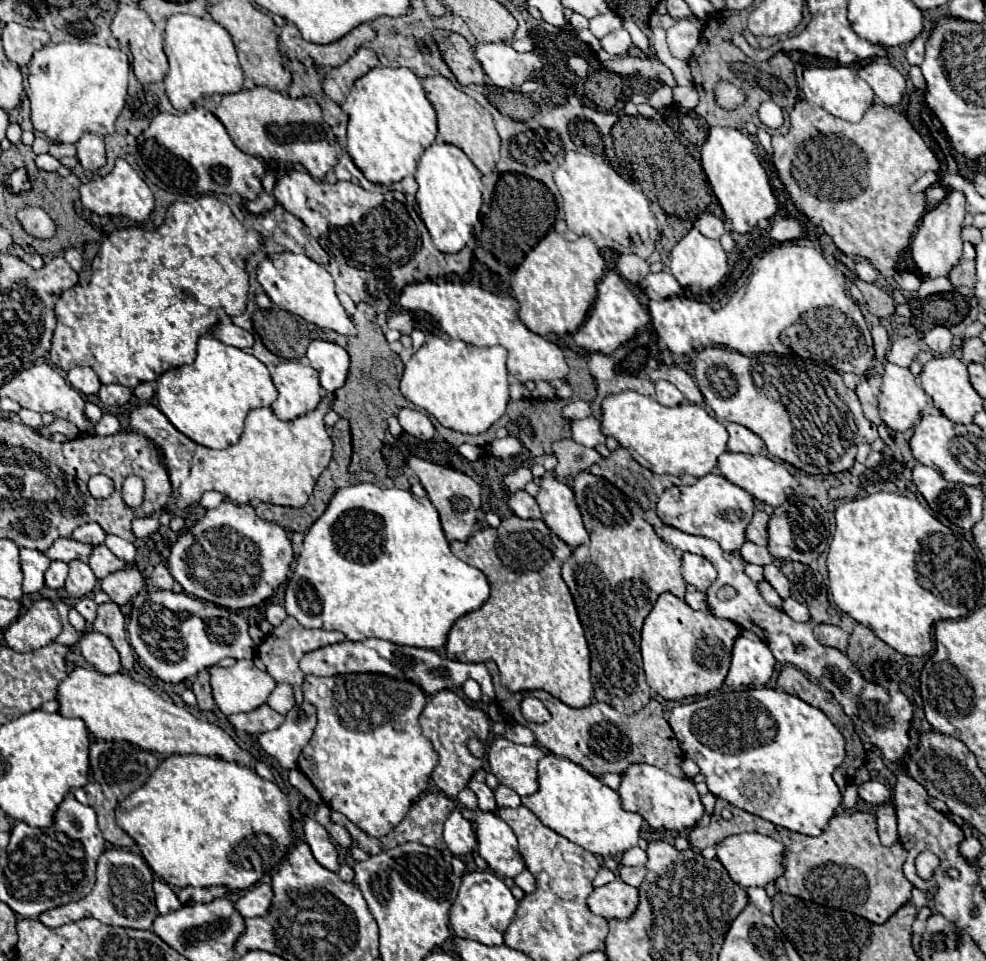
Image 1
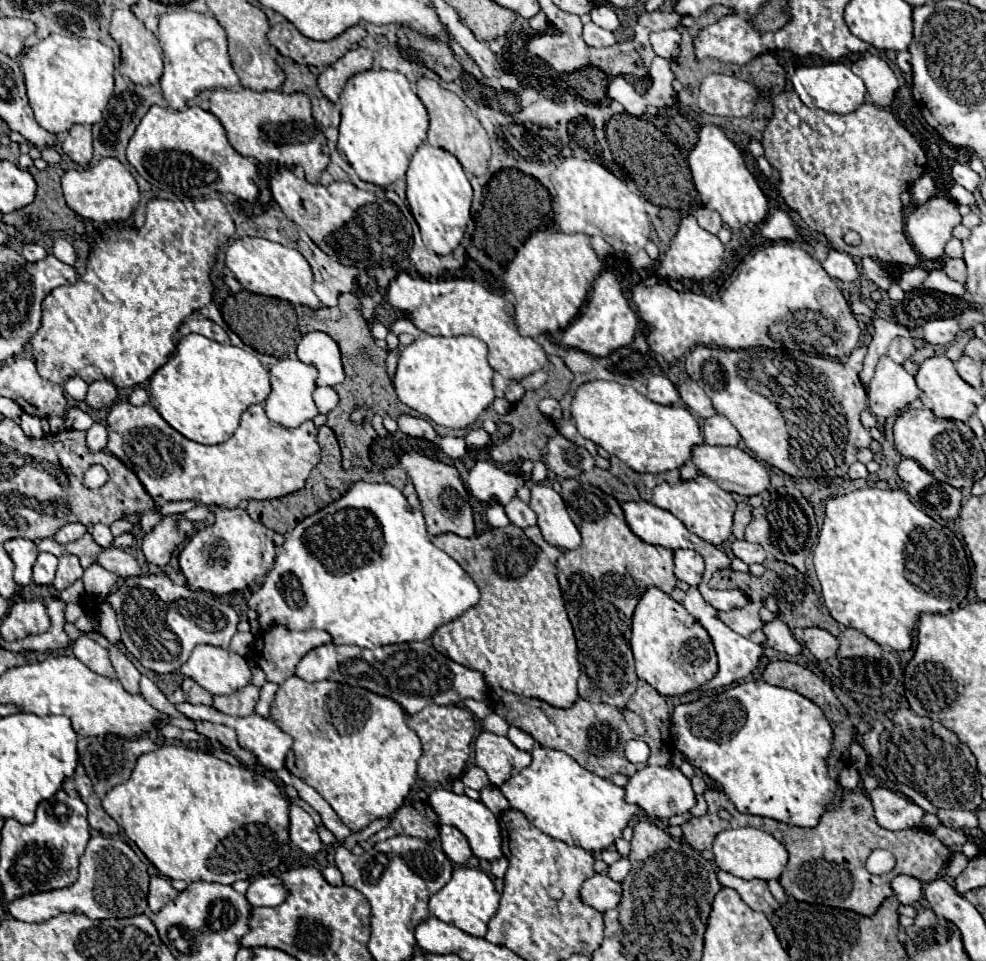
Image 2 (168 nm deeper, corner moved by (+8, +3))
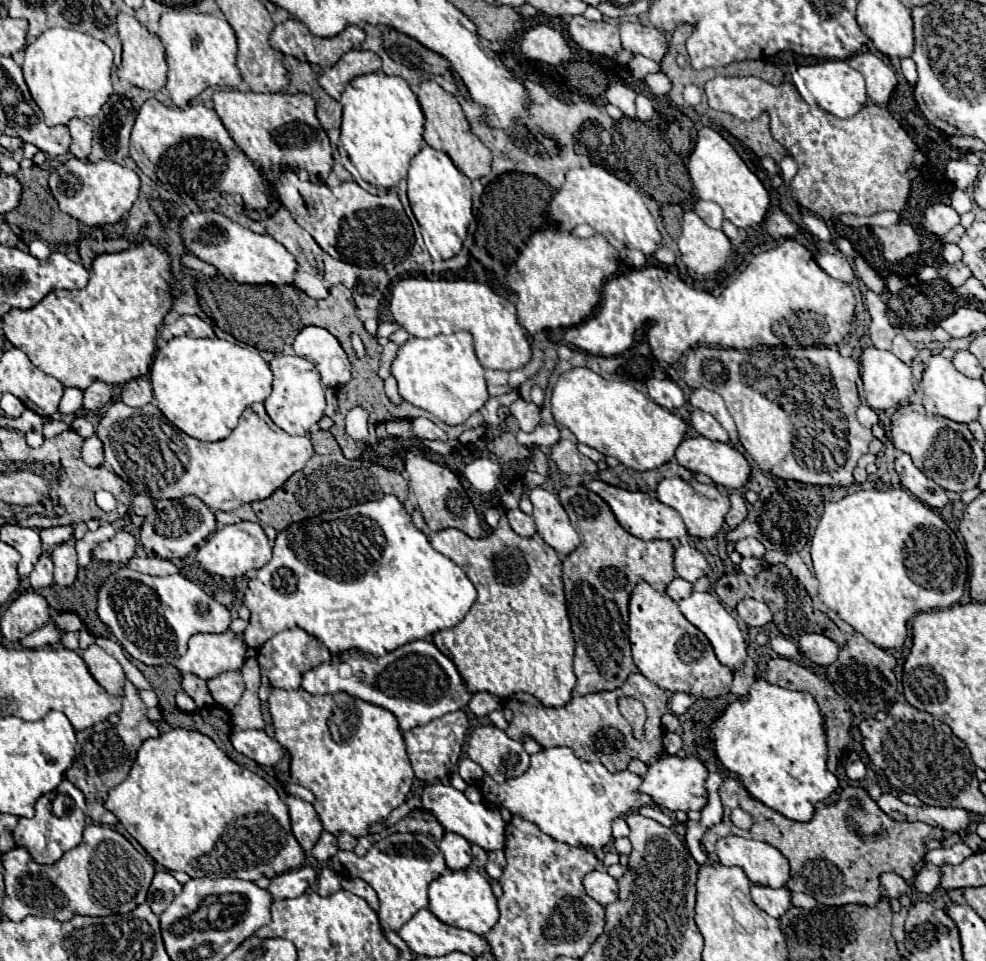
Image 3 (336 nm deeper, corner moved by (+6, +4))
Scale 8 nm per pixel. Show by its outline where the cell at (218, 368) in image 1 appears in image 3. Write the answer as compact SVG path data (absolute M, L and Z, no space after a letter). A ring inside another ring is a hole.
M175 337L161 345L151 365L151 387L155 405L163 415L177 425L183 433L199 441L221 441L231 435L237 427L241 413L255 401L265 401L271 395L273 373L269 363L259 355L259 349L239 343L229 343L223 339L195 339L195 337Z

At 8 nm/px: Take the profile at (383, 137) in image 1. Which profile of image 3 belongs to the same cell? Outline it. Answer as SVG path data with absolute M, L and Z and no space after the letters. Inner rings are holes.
M383 71L359 75L341 93L341 105L343 112L338 151L342 165L348 158L357 167L363 181L375 187L385 187L397 195L398 191L407 193L409 161L423 145L425 123L421 105L407 81L397 75L385 75Z

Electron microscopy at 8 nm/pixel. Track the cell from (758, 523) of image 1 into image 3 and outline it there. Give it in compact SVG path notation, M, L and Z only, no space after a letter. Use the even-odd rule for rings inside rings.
M731 493L729 499L731 499L731 511L727 513L725 521L731 529L735 529L747 517L747 503L739 493Z

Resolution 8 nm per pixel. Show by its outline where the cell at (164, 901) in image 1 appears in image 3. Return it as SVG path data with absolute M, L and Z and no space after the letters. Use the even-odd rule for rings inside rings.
M169 871L155 873L147 893L147 903L153 909L153 913L161 915L169 907L169 903L181 893L181 889L183 887L177 883L177 879Z

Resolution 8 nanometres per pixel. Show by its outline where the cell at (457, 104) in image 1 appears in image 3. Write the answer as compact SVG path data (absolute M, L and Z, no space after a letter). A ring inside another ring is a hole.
M423 81L419 85L419 103L421 109L425 113L425 119L437 129L441 141L443 141L443 151L451 157L451 161L455 163L455 167L465 173L469 179L481 179L485 175L491 173L491 151L481 143L481 139L471 131L469 121L459 105L459 101L447 93L441 85L437 85L435 81Z

